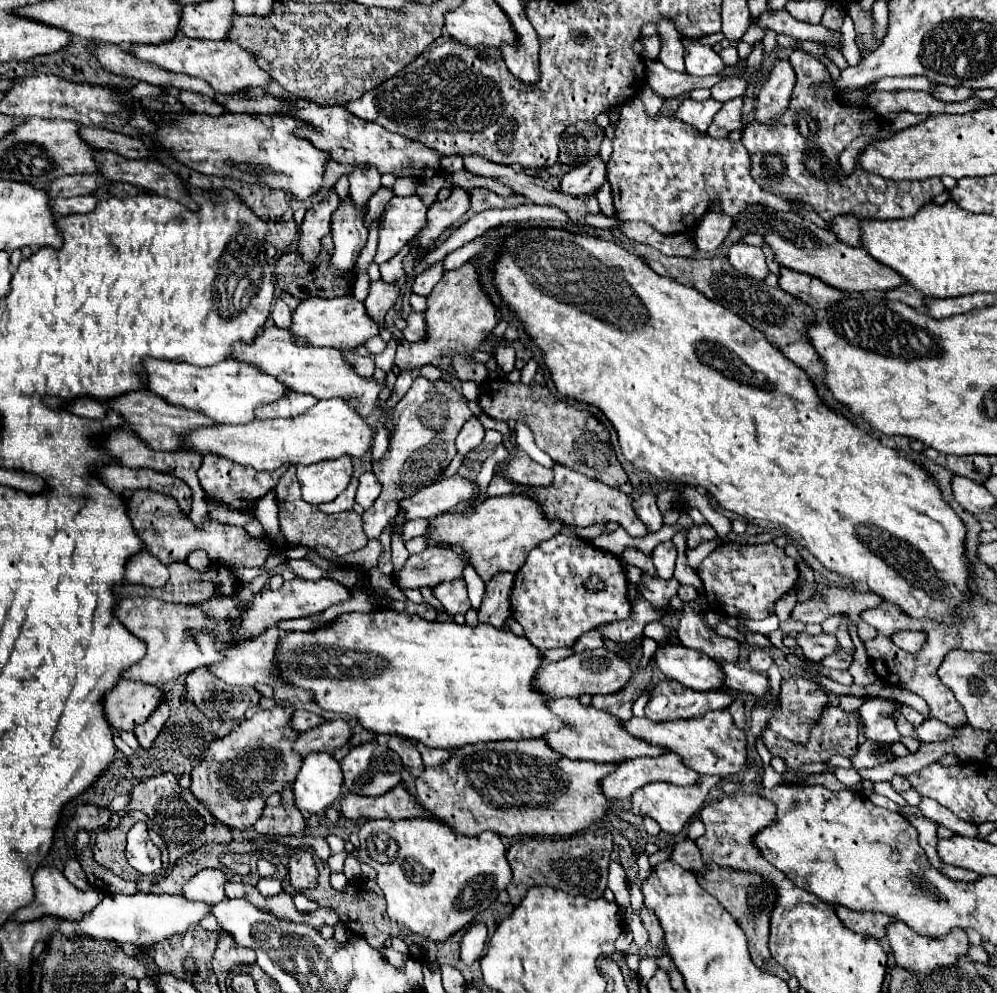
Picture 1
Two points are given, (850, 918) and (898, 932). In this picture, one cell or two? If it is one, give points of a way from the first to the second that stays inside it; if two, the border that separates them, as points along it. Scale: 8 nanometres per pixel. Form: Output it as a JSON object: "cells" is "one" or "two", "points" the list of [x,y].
{"cells":"two","points":[[886,938],[887,927],[889,927],[889,925],[892,925],[896,920]]}

